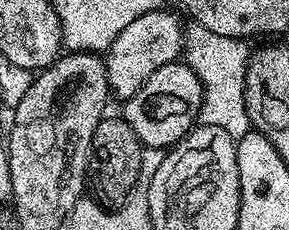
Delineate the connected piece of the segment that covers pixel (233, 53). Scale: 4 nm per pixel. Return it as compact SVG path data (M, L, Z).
M196 23L190 26L185 34L183 61L191 67L191 71L195 71L203 86L200 124L222 127L233 140L238 141L252 128L245 101L245 79L249 72L251 49L245 46L248 44L244 40L215 35L215 31L207 31Z

